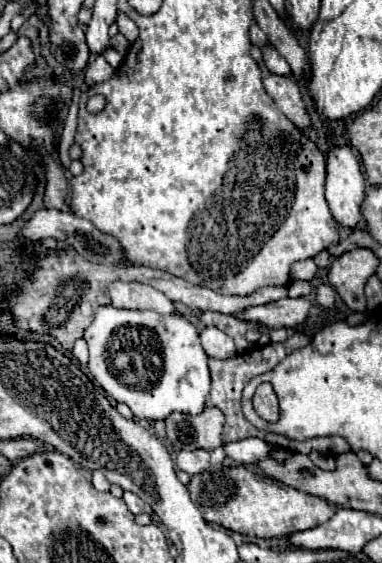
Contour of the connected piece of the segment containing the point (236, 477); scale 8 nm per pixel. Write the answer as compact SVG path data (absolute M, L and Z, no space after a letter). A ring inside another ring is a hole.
M245 466L207 470L195 474L189 482L189 494L193 504L199 508L207 522L215 522L227 530L255 536L255 538L281 538L293 532L303 532L325 524L333 514L325 500L299 492L281 482L263 482L265 476L259 476Z

